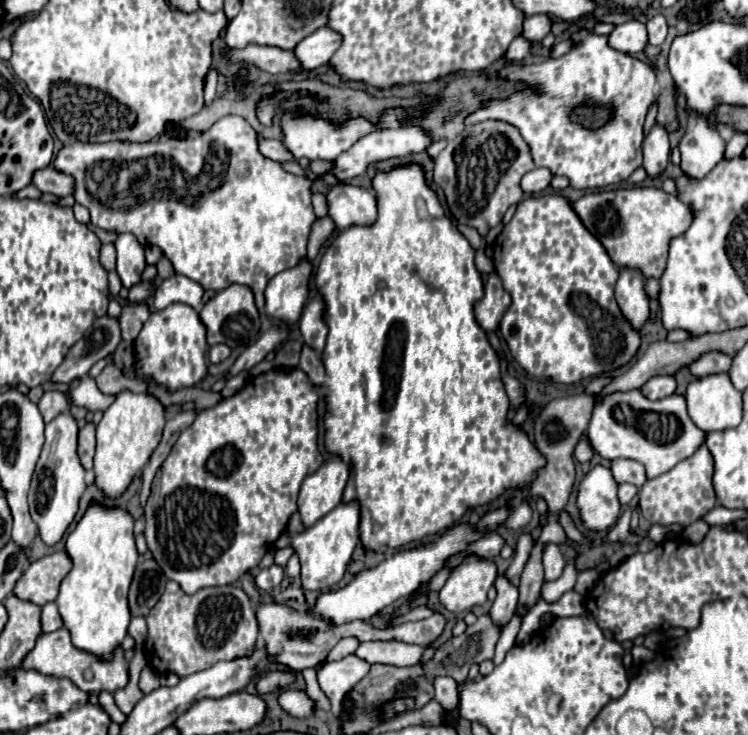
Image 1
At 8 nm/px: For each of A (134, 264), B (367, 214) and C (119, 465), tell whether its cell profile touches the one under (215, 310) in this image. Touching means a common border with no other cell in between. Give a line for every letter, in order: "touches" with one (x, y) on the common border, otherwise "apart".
A: apart
B: apart
C: apart

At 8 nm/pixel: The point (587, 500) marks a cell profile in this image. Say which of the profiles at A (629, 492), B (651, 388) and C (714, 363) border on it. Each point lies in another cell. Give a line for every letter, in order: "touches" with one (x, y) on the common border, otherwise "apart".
A: touches (617, 496)
B: apart
C: apart

